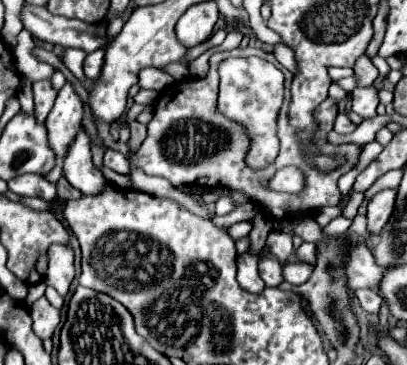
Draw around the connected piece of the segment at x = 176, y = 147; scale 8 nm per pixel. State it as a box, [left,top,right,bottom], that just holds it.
[131,47,361,221]

